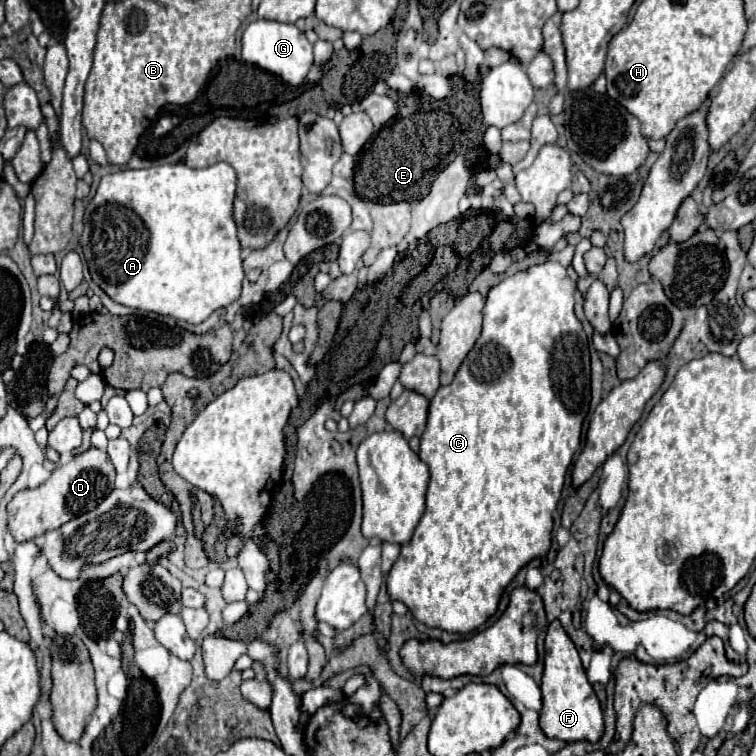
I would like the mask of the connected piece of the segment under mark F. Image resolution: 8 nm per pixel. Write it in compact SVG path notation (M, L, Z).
M551 621L545 637L545 671L541 679L543 709L539 713L539 725L551 739L571 741L597 741L603 735L603 711L599 699L585 675L579 653L573 641L567 637L559 621Z

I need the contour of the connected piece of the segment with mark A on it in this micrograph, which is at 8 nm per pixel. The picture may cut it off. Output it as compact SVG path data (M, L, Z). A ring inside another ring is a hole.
M173 163L173 165L154 165L144 169L123 169L117 173L109 173L101 177L101 183L97 187L97 193L87 203L85 217L83 217L83 233L81 233L81 249L89 267L89 273L93 281L115 301L125 307L133 307L139 311L151 311L159 315L169 315L179 321L187 323L203 323L213 311L233 303L241 293L241 281L243 281L243 267L241 267L241 247L237 239L237 227L231 217L235 197L235 171L227 163L215 163L205 169L191 169L185 163Z

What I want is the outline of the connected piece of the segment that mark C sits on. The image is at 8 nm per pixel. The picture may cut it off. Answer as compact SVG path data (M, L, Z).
M545 261L541 265L533 265L525 271L519 271L511 277L505 277L497 283L487 299L483 309L483 331L477 343L473 345L471 353L463 359L461 367L457 369L451 385L439 387L435 397L429 401L429 417L425 433L421 435L421 451L419 457L427 463L431 471L431 481L427 489L427 503L425 513L413 533L413 539L401 547L401 555L389 571L387 577L387 591L391 599L403 601L415 619L425 623L427 627L439 627L449 633L471 633L481 627L487 617L491 617L497 609L499 597L517 571L527 565L533 557L543 557L551 545L551 529L553 529L553 511L557 509L563 481L567 469L571 465L573 453L579 449L581 443L581 427L589 411L591 399L591 385L589 385L589 349L583 325L573 313L575 305L575 287L567 277L567 271L557 261Z

